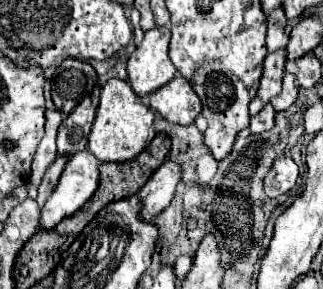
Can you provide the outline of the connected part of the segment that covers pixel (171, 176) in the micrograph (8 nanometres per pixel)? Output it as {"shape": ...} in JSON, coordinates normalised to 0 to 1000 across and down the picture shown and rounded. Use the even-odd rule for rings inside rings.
{"shape":[[[514,554],[471,609],[464,623],[433,651],[427,678],[446,706],[440,747],[446,761],[471,761],[483,740],[495,740],[539,685],[545,637],[563,623],[557,581],[533,567],[533,554]]]}

